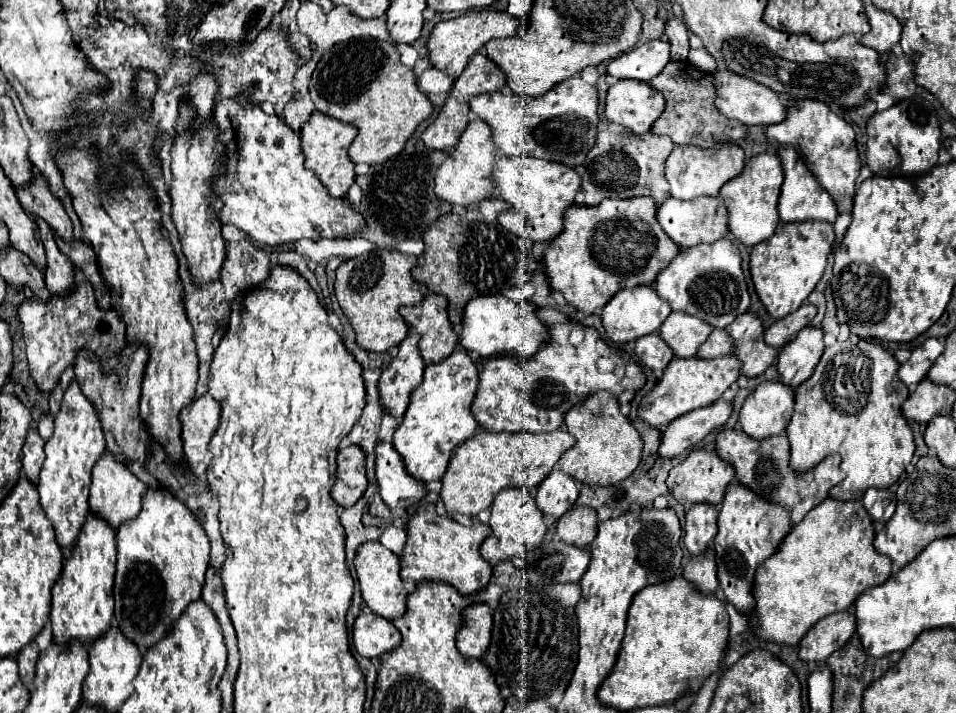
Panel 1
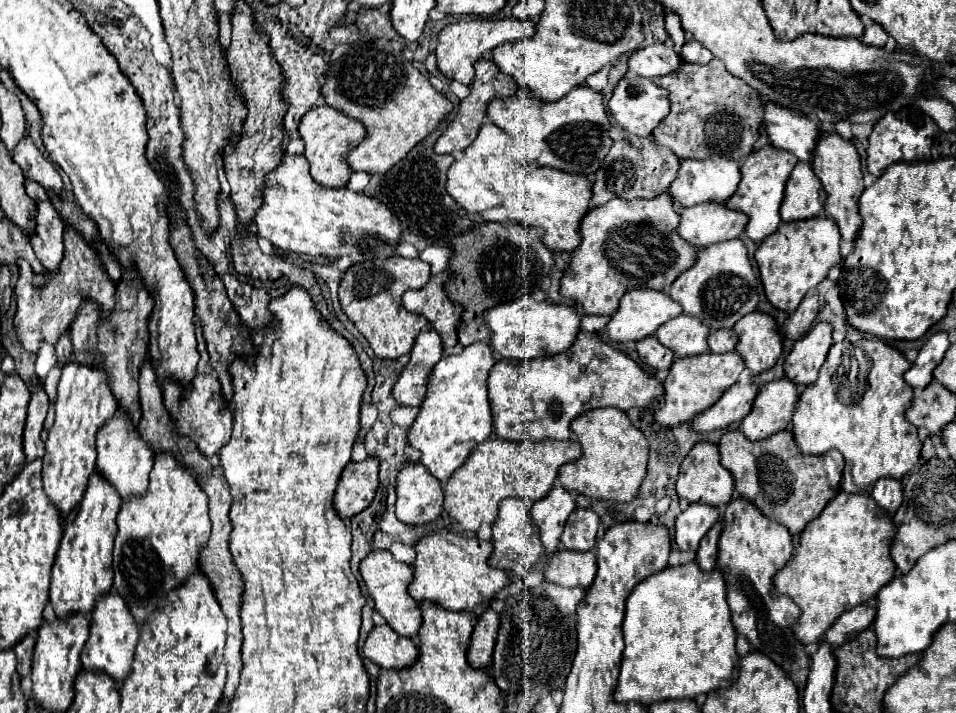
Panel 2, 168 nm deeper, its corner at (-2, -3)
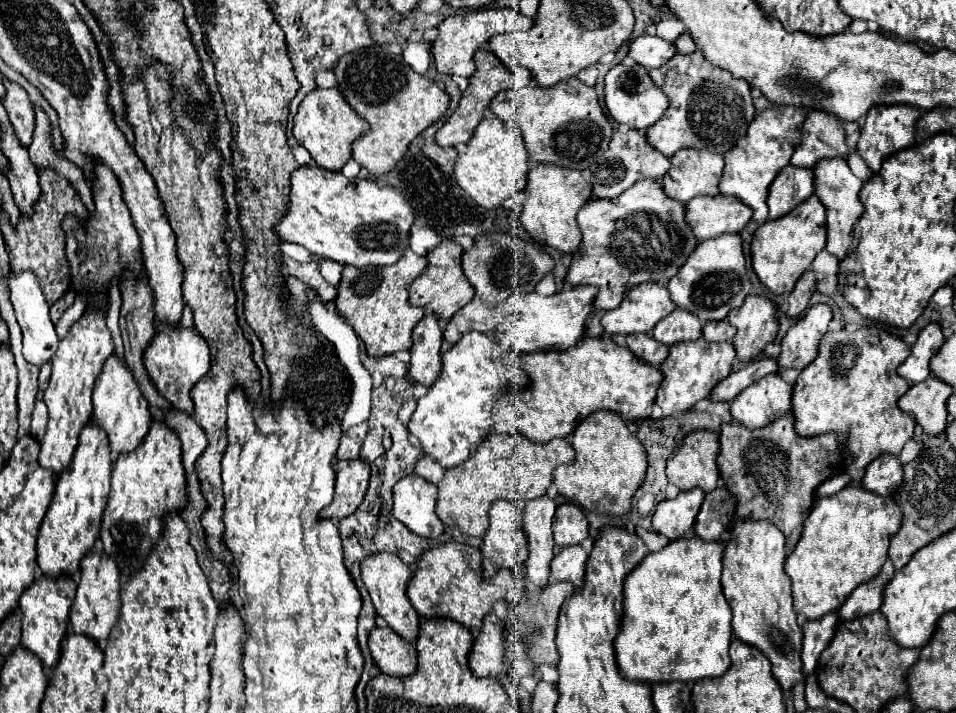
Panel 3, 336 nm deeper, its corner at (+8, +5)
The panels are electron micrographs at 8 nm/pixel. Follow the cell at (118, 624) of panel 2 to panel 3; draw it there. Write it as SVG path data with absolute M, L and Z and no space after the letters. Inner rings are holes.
M90 552L86 560L82 560L82 570L80 570L80 582L74 598L74 606L70 610L70 626L74 634L82 634L92 638L98 644L104 644L114 628L118 628L118 616L120 616L120 582L122 576L112 560L104 556L104 552Z

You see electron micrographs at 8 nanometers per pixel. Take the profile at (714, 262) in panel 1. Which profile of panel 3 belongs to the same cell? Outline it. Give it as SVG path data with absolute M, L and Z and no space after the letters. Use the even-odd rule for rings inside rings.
M722 234L718 238L700 242L688 256L686 264L668 284L672 302L678 308L698 316L702 324L710 320L724 320L728 312L732 308L738 308L750 294L752 284L746 276L744 262L746 260L742 254L742 238L738 234Z

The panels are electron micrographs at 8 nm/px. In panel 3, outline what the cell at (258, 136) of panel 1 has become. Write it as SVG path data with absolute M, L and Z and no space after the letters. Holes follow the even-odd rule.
M300 166L290 174L288 206L282 220L278 220L278 224L274 226L274 232L284 242L300 244L316 256L330 258L340 264L352 264L356 268L390 266L398 262L398 258L408 248L408 230L412 226L412 220L414 212L410 204L398 190L390 186L380 186L372 180L348 180L346 176L342 176L342 172L328 172L318 166Z

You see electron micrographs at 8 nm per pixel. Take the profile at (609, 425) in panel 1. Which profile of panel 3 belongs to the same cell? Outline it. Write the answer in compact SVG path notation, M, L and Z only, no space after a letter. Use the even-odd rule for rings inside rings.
M592 412L574 428L572 448L576 450L574 462L562 464L552 472L558 492L596 514L626 514L646 474L646 450L630 434L626 422L614 412Z

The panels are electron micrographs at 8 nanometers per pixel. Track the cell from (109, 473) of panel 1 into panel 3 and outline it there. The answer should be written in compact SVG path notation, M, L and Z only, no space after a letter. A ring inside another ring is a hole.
M110 356L106 360L106 366L96 380L92 404L94 404L92 422L98 424L106 432L108 442L110 442L108 446L110 446L110 452L114 458L138 448L138 442L142 442L142 438L146 436L146 432L152 424L152 416L148 412L148 402L142 396L142 392L138 390L138 384L134 382L128 366L118 362L114 356Z

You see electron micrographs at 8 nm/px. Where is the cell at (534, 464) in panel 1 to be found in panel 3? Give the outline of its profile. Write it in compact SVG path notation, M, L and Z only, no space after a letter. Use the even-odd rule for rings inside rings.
M488 434L470 458L444 472L438 484L438 518L446 526L456 524L464 536L482 536L488 528L488 508L494 500L534 500L542 496L552 484L552 470L572 460L574 448L566 438L534 444L522 434Z

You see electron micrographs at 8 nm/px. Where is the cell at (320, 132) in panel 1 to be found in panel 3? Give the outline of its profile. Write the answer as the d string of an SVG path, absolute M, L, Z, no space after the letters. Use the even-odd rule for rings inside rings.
M316 88L314 92L310 92L310 96L306 96L306 100L302 100L296 116L294 116L294 138L298 140L300 146L304 146L310 156L314 158L314 162L318 166L322 166L324 170L330 172L338 172L350 158L352 158L352 150L350 144L362 136L368 130L366 120L362 120L344 100L344 96L338 92L338 88Z

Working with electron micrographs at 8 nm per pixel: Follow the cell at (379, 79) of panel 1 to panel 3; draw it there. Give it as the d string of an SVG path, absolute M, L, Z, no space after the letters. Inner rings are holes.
M380 44L364 48L364 52L350 52L334 66L338 90L346 102L370 124L370 130L356 138L352 144L352 158L368 168L372 176L390 172L404 156L408 144L436 122L450 106L448 94L430 82L426 76L416 74L400 54L388 52Z

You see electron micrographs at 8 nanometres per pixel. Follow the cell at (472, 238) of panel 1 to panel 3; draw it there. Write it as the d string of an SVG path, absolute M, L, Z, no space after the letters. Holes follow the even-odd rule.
M490 232L490 234L482 234L474 240L474 246L464 250L462 254L462 270L466 274L466 278L470 280L472 288L474 288L474 298L462 308L458 310L452 320L446 324L444 328L444 340L450 342L450 344L456 344L460 340L460 336L464 332L470 332L470 330L478 330L482 334L487 334L488 336L492 335L494 340L496 334L504 334L506 330L506 310L504 309L504 302L506 296L514 294L516 290L518 292L532 292L534 286L540 282L540 278L550 272L554 268L554 260L542 250L538 248L536 244L532 242L526 242L522 238L512 238L510 234L500 234L500 232Z

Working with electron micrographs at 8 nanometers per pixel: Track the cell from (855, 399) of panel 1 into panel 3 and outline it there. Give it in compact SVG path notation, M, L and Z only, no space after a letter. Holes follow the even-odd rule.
M862 326L850 334L828 332L820 340L816 360L800 372L792 394L796 432L806 438L826 432L838 434L838 444L844 454L844 472L852 476L852 482L858 484L862 480L866 490L884 498L892 496L902 484L902 464L896 456L914 436L916 426L914 416L902 412L896 404L908 390L906 380L896 374L896 368L908 354L910 348L898 336L878 326Z

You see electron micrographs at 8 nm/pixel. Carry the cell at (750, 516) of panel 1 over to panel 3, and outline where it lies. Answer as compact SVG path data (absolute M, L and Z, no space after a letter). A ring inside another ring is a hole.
M734 520L730 528L730 538L724 542L724 572L722 572L722 588L724 596L732 608L732 628L734 634L758 648L770 662L774 678L780 682L784 690L792 688L802 680L802 630L796 622L796 612L792 608L792 590L790 590L790 578L784 572L784 560L786 560L786 540L782 540L782 532L774 528L774 524L766 524L766 520Z

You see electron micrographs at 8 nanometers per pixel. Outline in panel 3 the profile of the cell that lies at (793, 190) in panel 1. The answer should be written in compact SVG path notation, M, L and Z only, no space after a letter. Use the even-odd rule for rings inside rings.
M788 164L780 170L768 192L768 218L780 218L792 212L798 204L810 198L814 192L814 174L810 168L798 168Z

